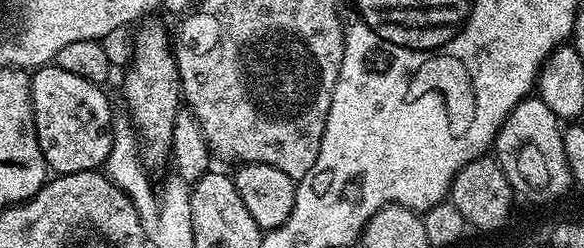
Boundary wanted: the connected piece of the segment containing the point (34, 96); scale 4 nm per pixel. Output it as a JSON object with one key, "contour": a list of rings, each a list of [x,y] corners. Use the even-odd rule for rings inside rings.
{"contour":[[[56,62],[36,69],[30,75],[29,89],[35,134],[46,165],[62,176],[100,169],[113,149],[115,131],[113,108],[104,92],[106,89],[63,70]]]}

